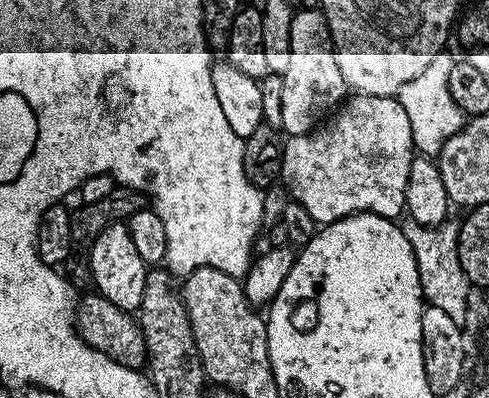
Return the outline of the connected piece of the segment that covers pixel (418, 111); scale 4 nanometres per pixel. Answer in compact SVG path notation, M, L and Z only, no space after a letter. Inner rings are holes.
M445 49L440 50L429 66L425 67L416 79L405 83L395 96L409 118L412 146L429 159L438 156L444 143L453 135L457 135L457 131L461 131L465 124L461 107L457 107L457 103L453 103L449 95L449 71L453 71L456 58L450 57L447 52Z

